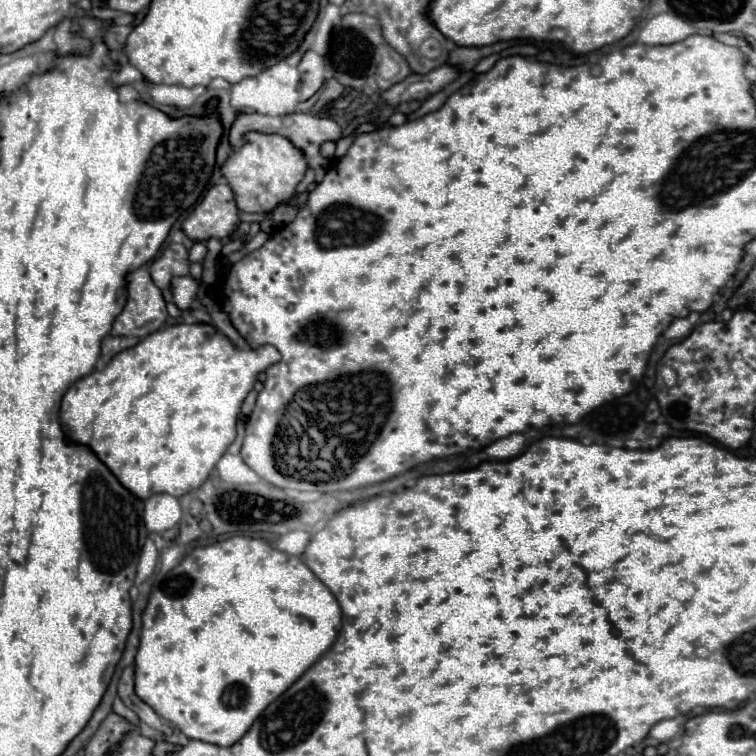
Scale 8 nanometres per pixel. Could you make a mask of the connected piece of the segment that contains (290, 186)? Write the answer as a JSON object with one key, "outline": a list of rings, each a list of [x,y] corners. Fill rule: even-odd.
{"outline":[[[248,132],[246,144],[232,152],[232,156],[222,166],[222,174],[230,182],[236,194],[236,204],[242,212],[270,212],[278,204],[288,202],[300,180],[304,178],[308,164],[300,150],[284,136],[278,134],[258,134]]]}

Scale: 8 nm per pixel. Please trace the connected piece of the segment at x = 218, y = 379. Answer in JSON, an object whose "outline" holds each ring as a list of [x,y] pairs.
{"outline":[[[196,322],[196,324],[174,324],[174,326],[166,326],[162,330],[156,330],[152,334],[148,334],[144,340],[140,340],[136,346],[118,352],[104,370],[100,372],[90,372],[88,376],[80,378],[64,396],[62,400],[62,408],[60,408],[60,418],[62,422],[68,426],[70,438],[72,442],[82,442],[88,444],[96,456],[112,470],[112,474],[138,498],[148,498],[152,494],[172,494],[172,496],[182,496],[184,492],[196,490],[204,484],[204,480],[210,476],[212,468],[216,466],[216,462],[220,460],[220,456],[226,452],[226,448],[234,442],[236,438],[236,422],[238,422],[238,414],[242,408],[244,398],[250,394],[250,390],[254,388],[254,382],[258,378],[260,372],[264,372],[268,366],[280,362],[280,352],[270,346],[264,344],[260,348],[240,348],[236,346],[232,340],[228,340],[220,330],[216,330],[212,324],[204,324],[204,322]]]}

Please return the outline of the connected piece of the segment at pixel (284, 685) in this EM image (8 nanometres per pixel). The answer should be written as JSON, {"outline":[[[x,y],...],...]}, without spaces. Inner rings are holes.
{"outline":[[[230,536],[208,546],[196,546],[188,556],[202,556],[202,564],[198,564],[198,560],[194,558],[184,558],[178,566],[174,566],[168,576],[154,586],[148,606],[142,614],[144,624],[140,634],[140,648],[136,654],[136,694],[146,704],[150,704],[166,722],[176,724],[176,728],[188,738],[210,742],[216,746],[232,746],[244,736],[244,732],[248,732],[260,712],[264,712],[264,708],[272,704],[272,700],[286,692],[334,644],[342,626],[342,610],[332,592],[316,578],[316,574],[304,564],[300,556],[290,556],[282,550],[276,550],[262,538]]]}

